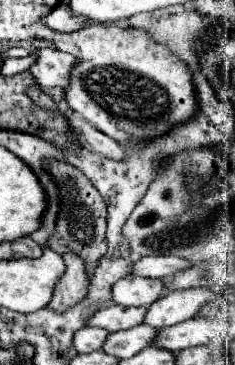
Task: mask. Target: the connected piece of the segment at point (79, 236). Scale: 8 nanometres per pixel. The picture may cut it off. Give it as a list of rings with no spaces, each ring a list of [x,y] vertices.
[[[52,163],[48,171],[52,173],[54,181],[60,185],[60,195],[62,195],[62,211],[60,211],[56,233],[50,239],[50,247],[58,255],[76,253],[84,261],[88,277],[92,277],[100,257],[104,257],[108,249],[106,247],[106,203],[102,201],[94,185],[90,185],[84,173],[80,173],[76,167],[66,163]]]

